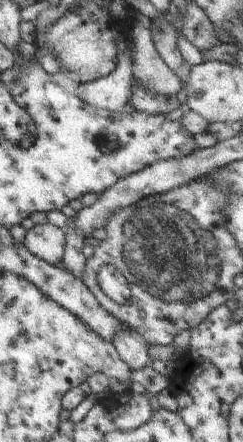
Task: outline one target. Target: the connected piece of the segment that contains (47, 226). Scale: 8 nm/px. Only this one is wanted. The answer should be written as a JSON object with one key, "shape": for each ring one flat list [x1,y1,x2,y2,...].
{"shape":[[47,222,29,229,25,233,23,244,32,255,54,266,61,261,64,255,65,241,65,229]]}

